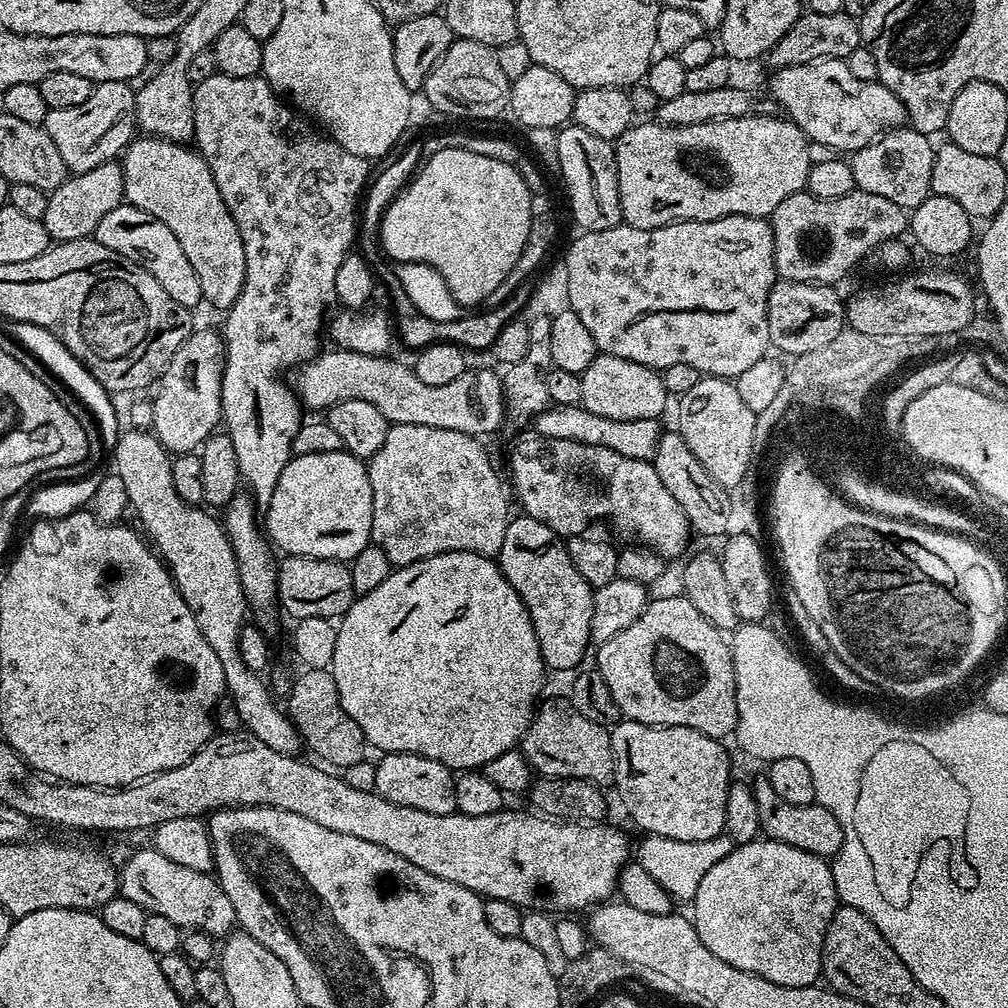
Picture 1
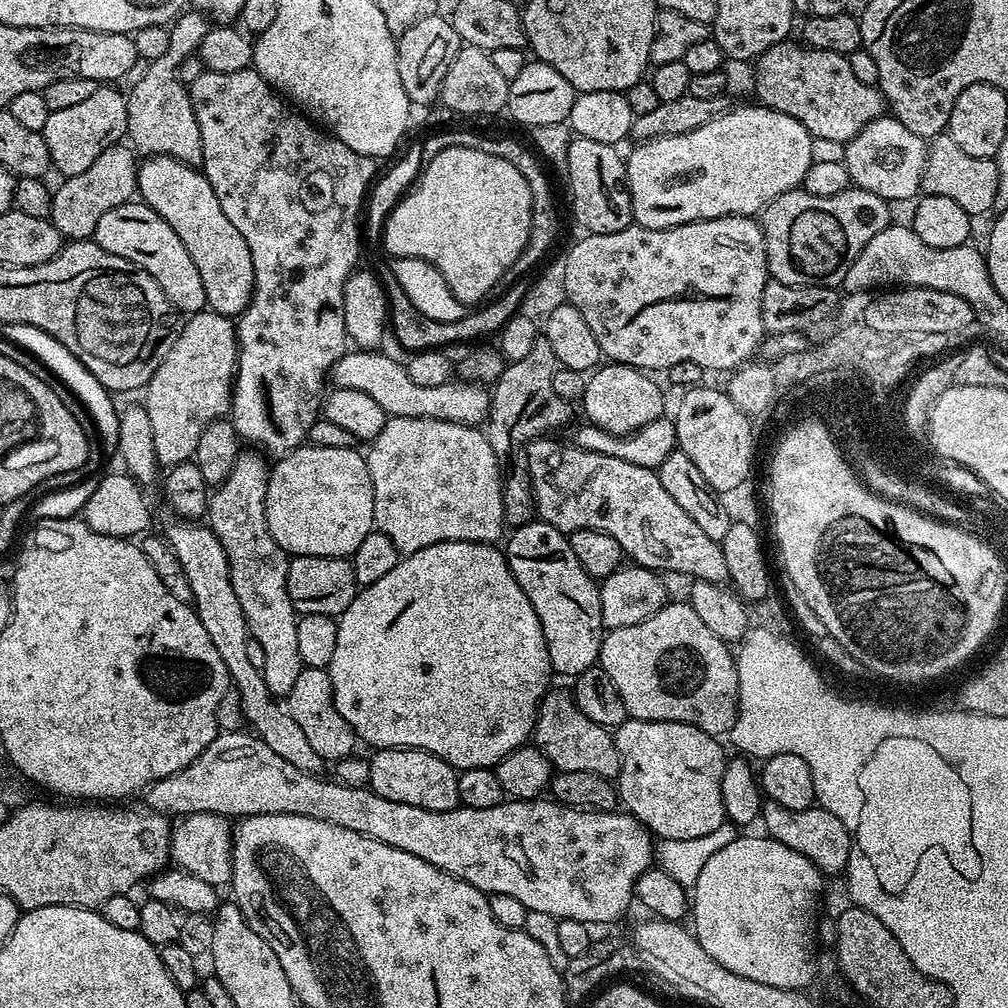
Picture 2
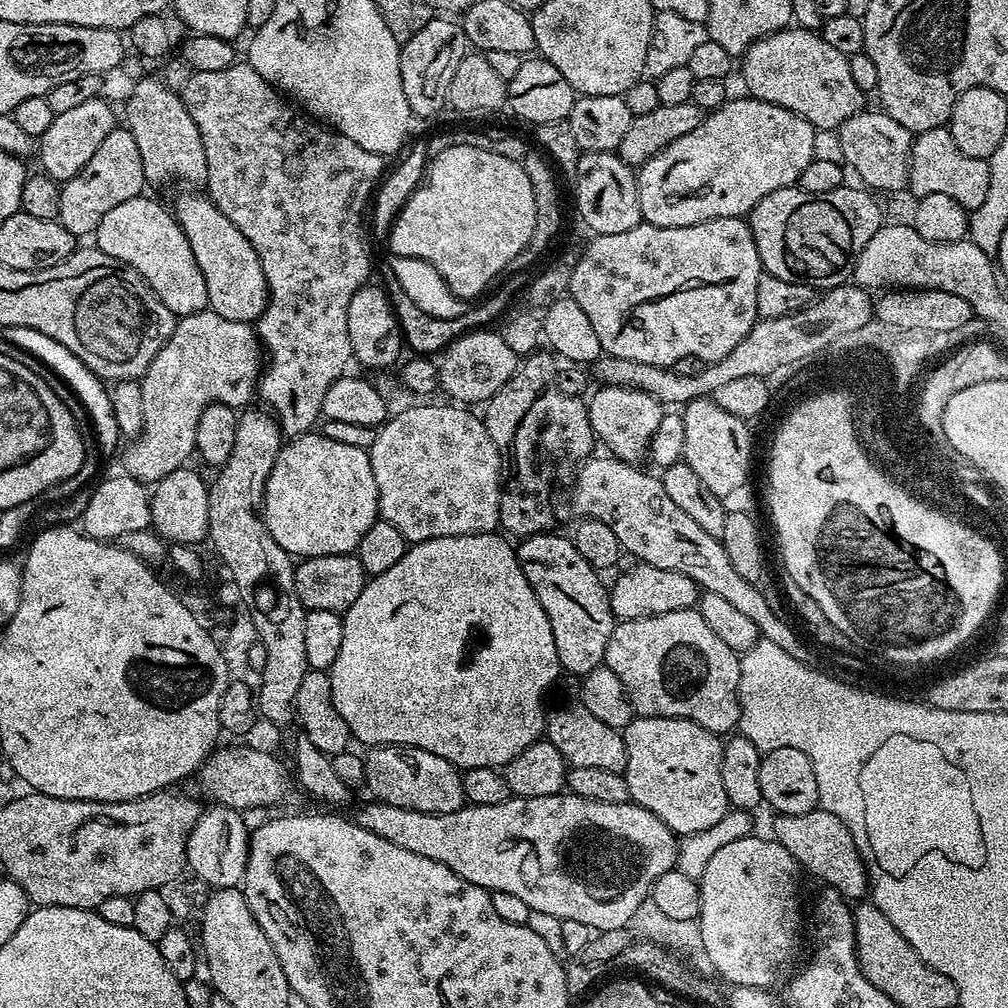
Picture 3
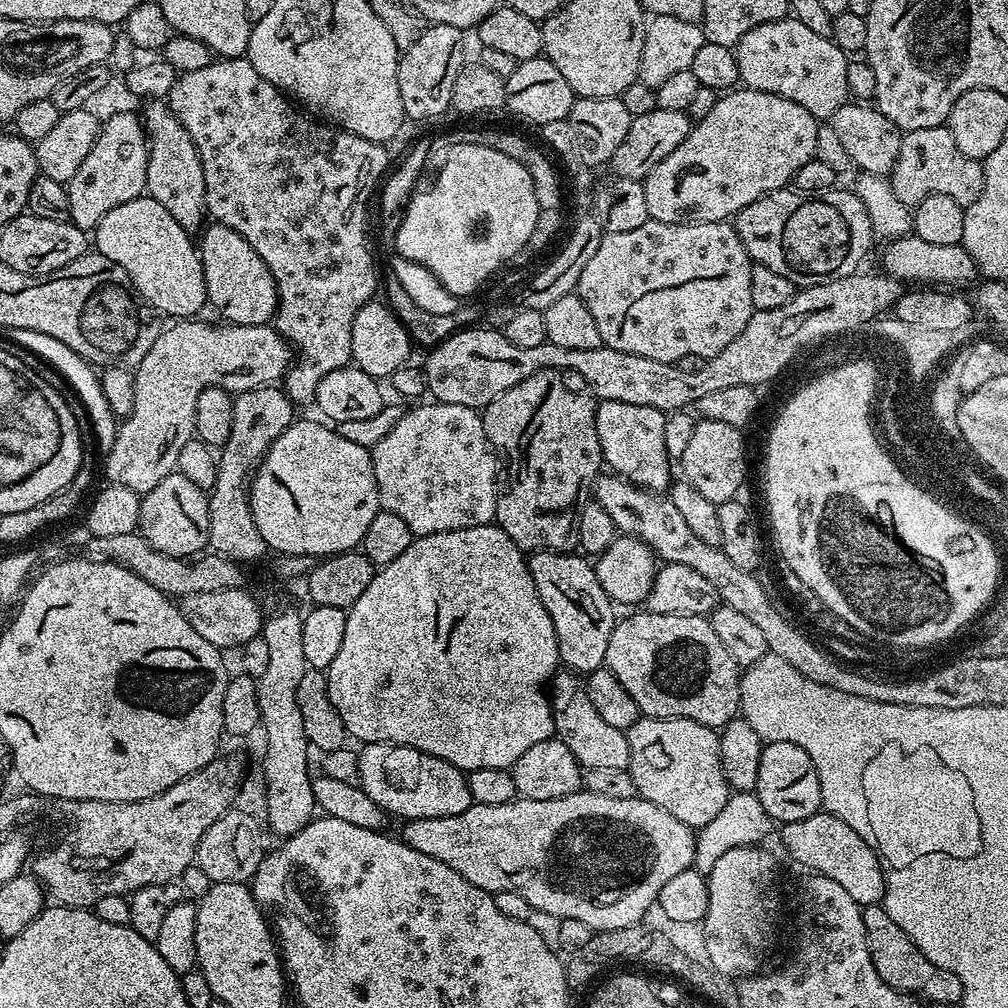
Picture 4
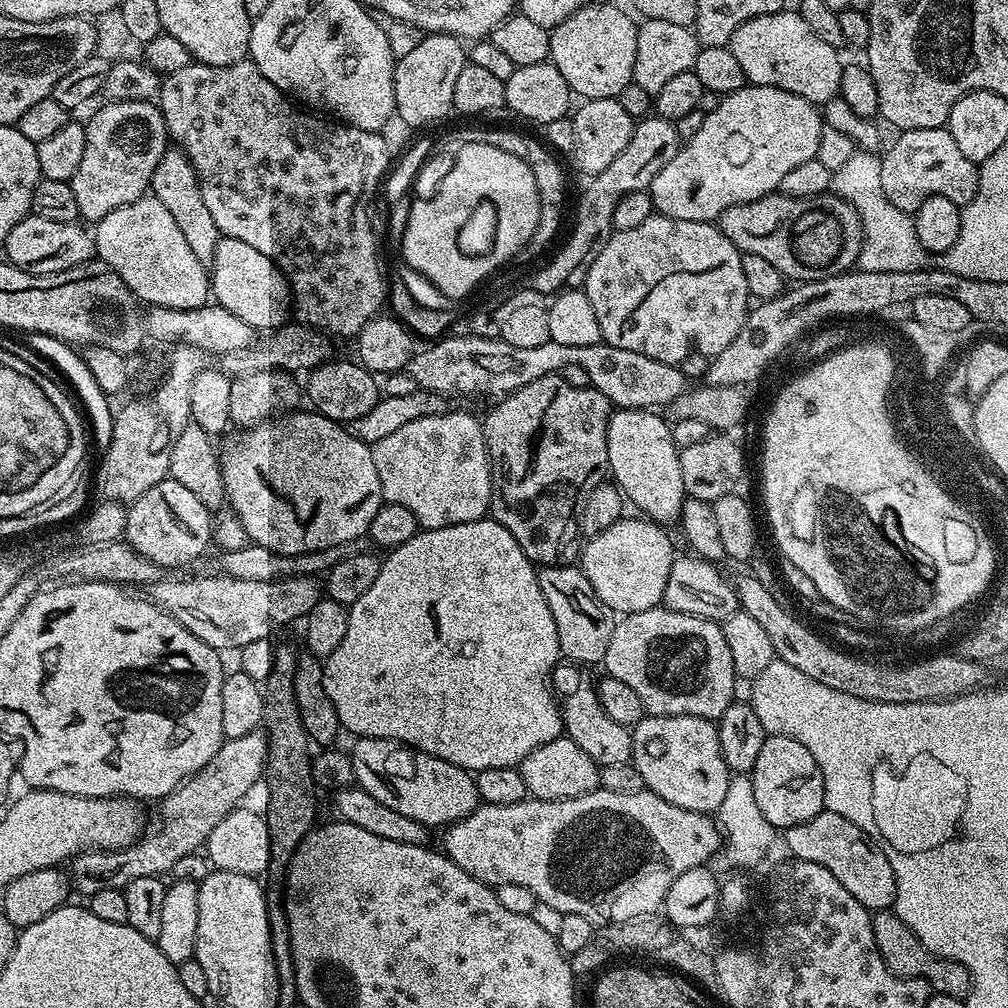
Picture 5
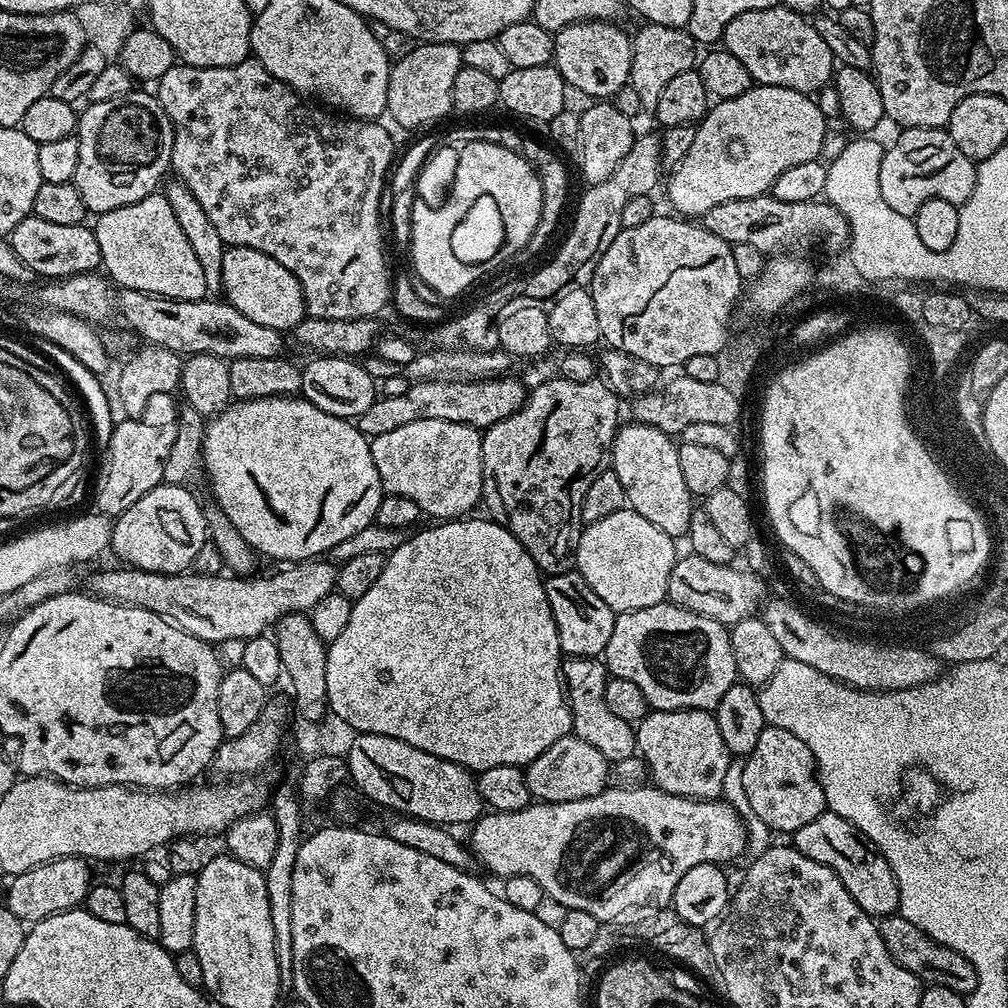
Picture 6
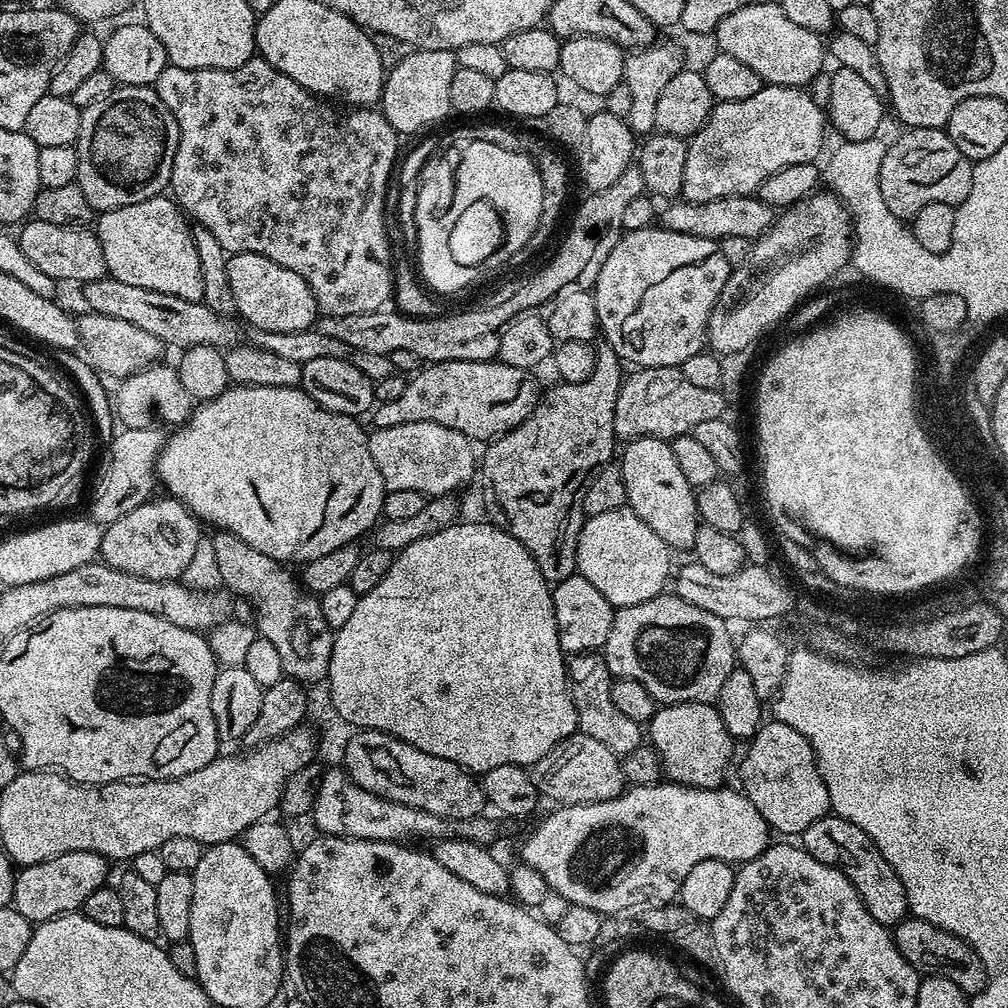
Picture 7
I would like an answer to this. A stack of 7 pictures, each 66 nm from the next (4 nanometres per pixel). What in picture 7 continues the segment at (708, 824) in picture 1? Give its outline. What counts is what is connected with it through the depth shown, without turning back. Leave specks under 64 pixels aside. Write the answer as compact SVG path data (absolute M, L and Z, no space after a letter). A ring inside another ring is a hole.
M697 700L681 704L666 704L657 707L651 720L646 725L646 736L651 747L656 749L660 757L662 772L671 783L685 784L688 788L719 788L725 783L724 771L732 760L732 744L734 738L722 723L722 714L716 709L715 703L703 704Z

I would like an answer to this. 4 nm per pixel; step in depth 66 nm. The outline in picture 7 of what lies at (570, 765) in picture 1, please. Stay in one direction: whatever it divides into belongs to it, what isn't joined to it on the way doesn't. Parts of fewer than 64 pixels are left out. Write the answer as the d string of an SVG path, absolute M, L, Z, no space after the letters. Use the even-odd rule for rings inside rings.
M599 651L578 652L567 657L566 667L572 701L576 707L577 729L590 738L602 742L602 746L610 746L610 750L621 758L630 754L630 750L638 750L642 747L641 724L632 721L631 718L626 718L626 714L622 714L618 706L614 706L612 697L614 677L606 666L603 655Z

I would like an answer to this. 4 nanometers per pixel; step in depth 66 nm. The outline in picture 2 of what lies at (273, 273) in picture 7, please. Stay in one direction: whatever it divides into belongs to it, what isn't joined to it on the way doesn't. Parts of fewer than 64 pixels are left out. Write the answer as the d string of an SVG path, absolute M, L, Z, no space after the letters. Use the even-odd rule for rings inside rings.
M150 156L139 165L136 173L138 196L143 203L149 204L166 222L170 222L170 230L182 238L182 246L190 253L194 267L202 278L202 290L206 290L207 307L213 312L229 318L239 318L252 301L254 282L254 262L250 262L250 246L246 246L246 238L238 234L238 230L226 214L222 214L222 205L214 194L214 186L204 177L199 167L183 164L169 156Z

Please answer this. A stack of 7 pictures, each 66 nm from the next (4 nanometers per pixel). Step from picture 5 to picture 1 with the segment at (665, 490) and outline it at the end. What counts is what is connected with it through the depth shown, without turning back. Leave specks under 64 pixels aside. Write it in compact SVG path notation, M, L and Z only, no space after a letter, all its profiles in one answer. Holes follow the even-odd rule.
M597 354L594 362L586 366L586 370L580 373L582 382L582 398L580 404L590 410L590 414L602 414L606 418L615 420L637 420L638 418L660 418L663 417L664 407L670 403L670 397L666 386L662 382L660 372L655 368L647 368L638 362L630 362L626 358L614 358Z

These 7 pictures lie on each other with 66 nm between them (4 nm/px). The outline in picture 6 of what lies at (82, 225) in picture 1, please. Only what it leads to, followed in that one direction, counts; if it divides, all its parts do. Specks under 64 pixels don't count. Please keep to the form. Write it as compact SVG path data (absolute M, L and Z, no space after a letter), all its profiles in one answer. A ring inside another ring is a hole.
M134 90L111 102L88 104L85 109L85 112L79 113L78 127L74 133L78 142L78 170L72 183L78 194L82 194L82 202L89 213L118 210L118 206L130 206L130 202L142 202L142 198L153 195L165 183L164 175L169 175L174 146L172 123L170 118L166 118L166 110L162 110L160 101L151 91Z

